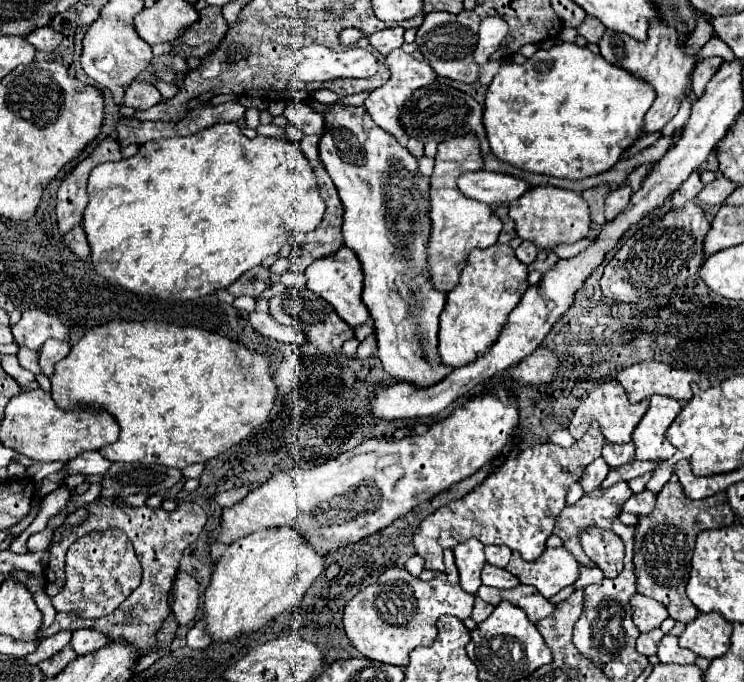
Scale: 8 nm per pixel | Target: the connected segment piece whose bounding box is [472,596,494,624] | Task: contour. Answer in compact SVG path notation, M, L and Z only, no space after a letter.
M476 596L476 600L474 600L474 612L472 612L474 622L476 622L476 624L480 624L482 620L486 620L486 618L490 616L490 612L492 612L492 610L494 610L494 606L492 606L492 604L488 604L488 602L480 600L480 596Z

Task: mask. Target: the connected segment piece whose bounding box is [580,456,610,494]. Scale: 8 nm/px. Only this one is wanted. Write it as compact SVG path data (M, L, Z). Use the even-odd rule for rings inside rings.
M602 456L596 458L592 464L588 464L588 468L584 470L584 474L580 478L580 484L582 484L584 494L594 492L602 484L602 480L608 476L608 472L610 472L610 466L604 462Z

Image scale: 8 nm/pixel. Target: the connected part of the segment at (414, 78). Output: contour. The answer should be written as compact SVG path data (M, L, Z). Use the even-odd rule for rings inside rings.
M398 48L398 50L392 50L392 52L386 56L386 68L390 70L390 80L388 80L384 86L372 90L370 96L366 98L364 106L366 106L366 110L370 112L372 120L374 120L382 130L390 132L392 136L396 136L396 138L400 140L400 138L404 136L404 130L400 128L398 114L400 114L402 106L404 106L404 100L412 94L412 90L432 84L432 82L436 80L436 72L428 66L428 62L418 62L418 60L414 60L410 54L402 52L400 48Z

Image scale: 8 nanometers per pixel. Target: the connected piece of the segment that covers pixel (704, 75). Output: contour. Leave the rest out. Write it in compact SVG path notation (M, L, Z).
M706 58L702 60L696 70L694 70L694 78L692 78L692 90L696 96L702 96L704 92L704 86L708 84L708 80L716 74L716 70L720 68L722 60L720 58Z

